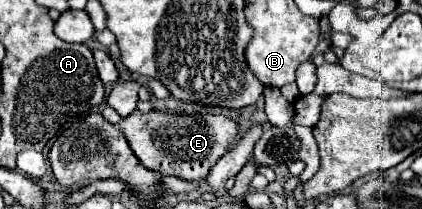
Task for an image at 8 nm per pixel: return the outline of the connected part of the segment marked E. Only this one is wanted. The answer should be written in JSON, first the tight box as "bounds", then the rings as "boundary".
{"bounds":[117,111,237,181],"boundary":[[[133,111],[129,117],[122,118],[117,123],[117,127],[127,137],[131,151],[135,153],[135,157],[139,159],[143,167],[161,175],[187,175],[187,181],[203,179],[209,173],[209,169],[217,163],[217,159],[227,153],[227,149],[233,145],[235,135],[237,135],[237,123],[223,115],[187,117],[187,115],[169,115],[169,113],[159,113],[159,111],[149,111],[149,113]]]}

